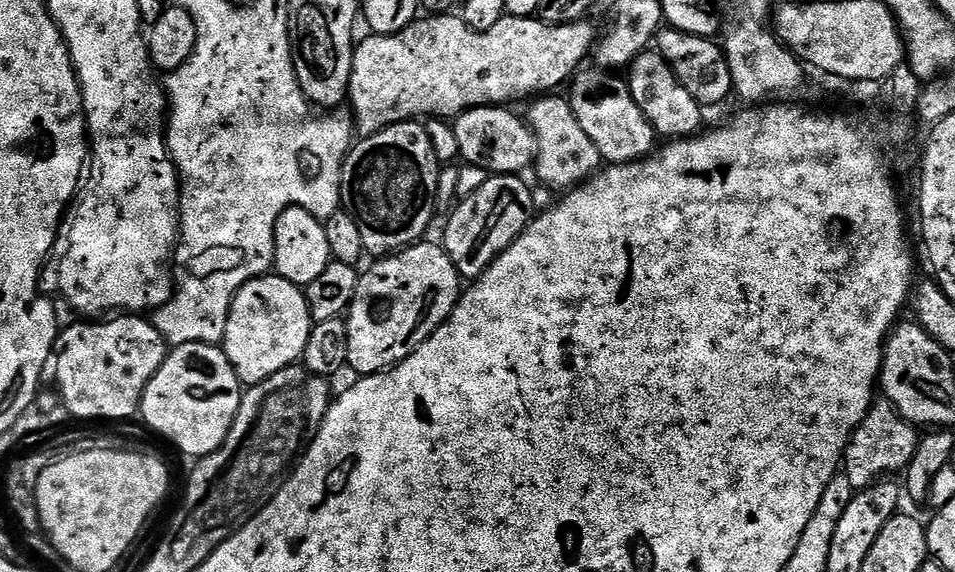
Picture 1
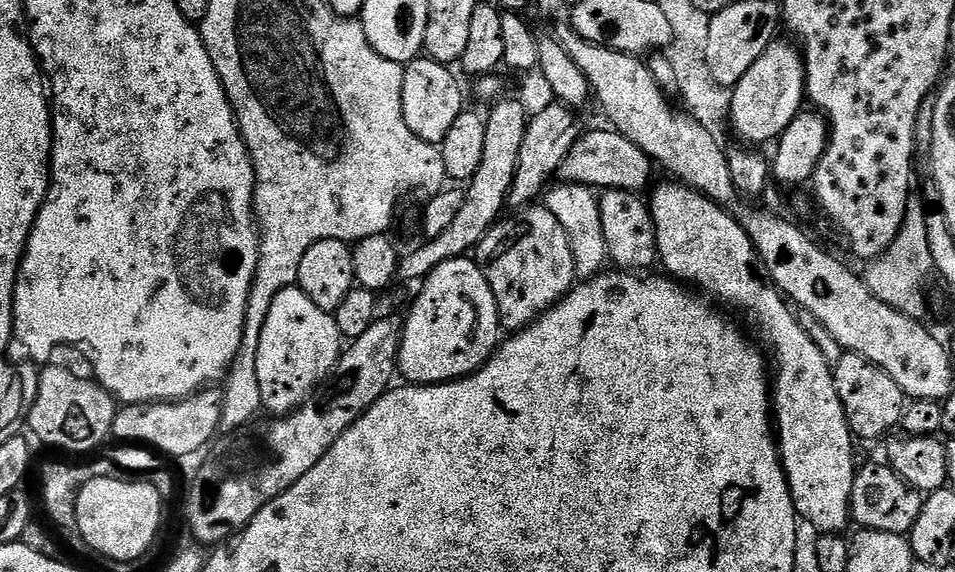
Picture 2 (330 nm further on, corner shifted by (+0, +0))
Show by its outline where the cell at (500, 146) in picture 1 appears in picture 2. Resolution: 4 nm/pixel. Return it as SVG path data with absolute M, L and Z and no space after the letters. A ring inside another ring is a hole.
M615 130L607 131L588 132L581 140L580 137L573 139L572 147L560 163L559 179L566 184L584 184L593 190L620 188L623 192L643 193L643 188L649 187L654 161L638 150L630 138Z

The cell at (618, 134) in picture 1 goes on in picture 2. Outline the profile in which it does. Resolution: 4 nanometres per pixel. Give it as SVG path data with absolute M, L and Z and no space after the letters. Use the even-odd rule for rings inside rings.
M668 183L672 184L660 184L656 189L651 189L653 192L650 211L652 226L656 231L656 255L659 263L664 263L664 268L668 271L665 273L669 277L685 285L693 284L688 285L693 289L701 288L696 290L713 301L721 300L732 308L741 308L744 311L745 318L760 335L759 343L766 352L768 347L767 355L774 369L774 379L770 384L770 404L774 409L774 435L780 453L780 465L784 467L788 479L796 515L803 523L805 520L810 527L817 528L817 533L843 533L844 527L852 520L852 491L858 463L856 464L856 456L852 453L854 437L846 422L846 414L842 410L842 398L838 398L838 390L834 386L833 365L830 360L828 364L823 350L812 341L811 334L796 321L797 313L790 307L789 301L762 275L760 256L756 252L756 247L731 211L715 204L710 197L695 192L687 184Z

